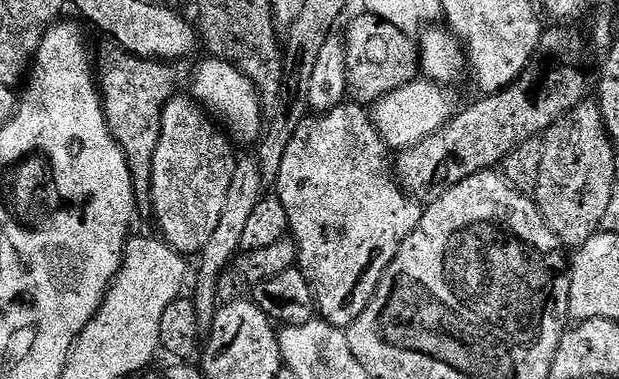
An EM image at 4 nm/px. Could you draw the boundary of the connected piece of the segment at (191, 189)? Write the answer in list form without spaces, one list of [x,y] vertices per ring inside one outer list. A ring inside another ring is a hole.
[[[173,96],[162,108],[161,131],[153,156],[147,197],[153,201],[153,218],[161,229],[159,234],[165,245],[172,246],[178,252],[186,252],[185,250],[197,252],[219,221],[224,197],[227,196],[228,185],[231,184],[235,153],[233,154],[234,147],[230,139],[218,129],[214,119],[198,106],[192,97],[184,97]]]

